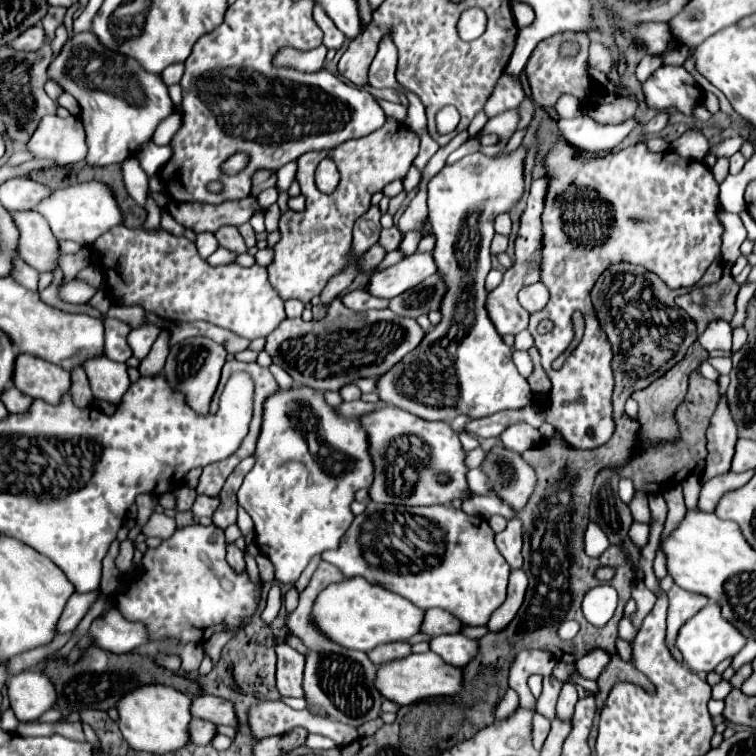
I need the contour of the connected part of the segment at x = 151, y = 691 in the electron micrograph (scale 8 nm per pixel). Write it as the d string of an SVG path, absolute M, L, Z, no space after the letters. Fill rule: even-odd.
M145 685L141 689L135 689L133 693L125 695L119 703L119 729L127 743L133 749L139 751L149 751L149 753L169 753L169 751L179 751L189 743L189 721L193 715L189 713L191 697L165 687L165 685Z

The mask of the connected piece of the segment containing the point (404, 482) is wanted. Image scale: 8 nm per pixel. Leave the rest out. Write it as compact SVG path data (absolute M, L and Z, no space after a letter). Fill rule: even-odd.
M387 407L361 417L361 423L369 435L369 445L375 463L375 481L369 489L369 497L375 503L395 505L443 505L453 499L467 499L467 465L465 449L459 435L441 421L425 421L397 407ZM415 467L417 479L411 485L409 469Z

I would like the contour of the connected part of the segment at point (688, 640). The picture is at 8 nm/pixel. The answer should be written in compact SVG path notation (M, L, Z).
M705 605L697 615L691 618L691 621L685 623L685 627L681 627L681 633L676 639L676 647L681 651L683 655L683 661L685 665L691 669L691 671L713 671L721 661L733 657L735 653L741 651L741 647L747 643L747 639L731 625L727 623L723 617L721 617L721 609L719 605Z

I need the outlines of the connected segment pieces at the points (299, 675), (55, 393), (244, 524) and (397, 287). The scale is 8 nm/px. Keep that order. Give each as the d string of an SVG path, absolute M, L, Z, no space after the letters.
M287 643L277 645L277 689L283 697L305 697L301 681L303 681L303 655L291 649Z
M21 353L15 361L13 383L25 395L57 405L71 389L71 373L39 357Z
M238 506L237 525L239 526L244 538L253 531L253 521L251 517L240 506Z
M417 251L387 269L375 271L367 283L367 291L379 299L391 299L391 297L401 295L403 291L411 289L413 285L425 281L435 271L437 271L437 267L435 267L433 255Z

